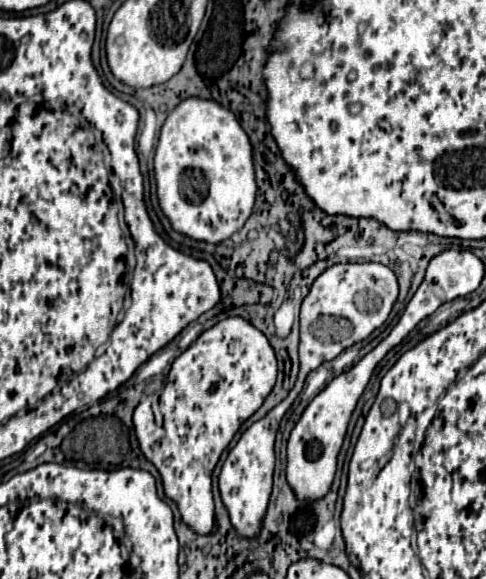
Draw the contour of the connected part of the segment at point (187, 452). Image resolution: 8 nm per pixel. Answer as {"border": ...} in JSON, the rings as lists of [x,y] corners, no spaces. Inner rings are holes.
{"border":[[[227,317],[203,331],[195,343],[191,343],[171,365],[165,387],[159,395],[157,413],[139,413],[141,421],[135,421],[135,435],[143,455],[157,467],[163,491],[179,507],[183,521],[195,533],[211,533],[213,521],[213,495],[211,495],[211,471],[217,465],[223,449],[231,443],[233,435],[245,419],[249,419],[271,393],[277,377],[277,359],[269,339],[243,317]],[[147,419],[155,425],[147,425]]]}

